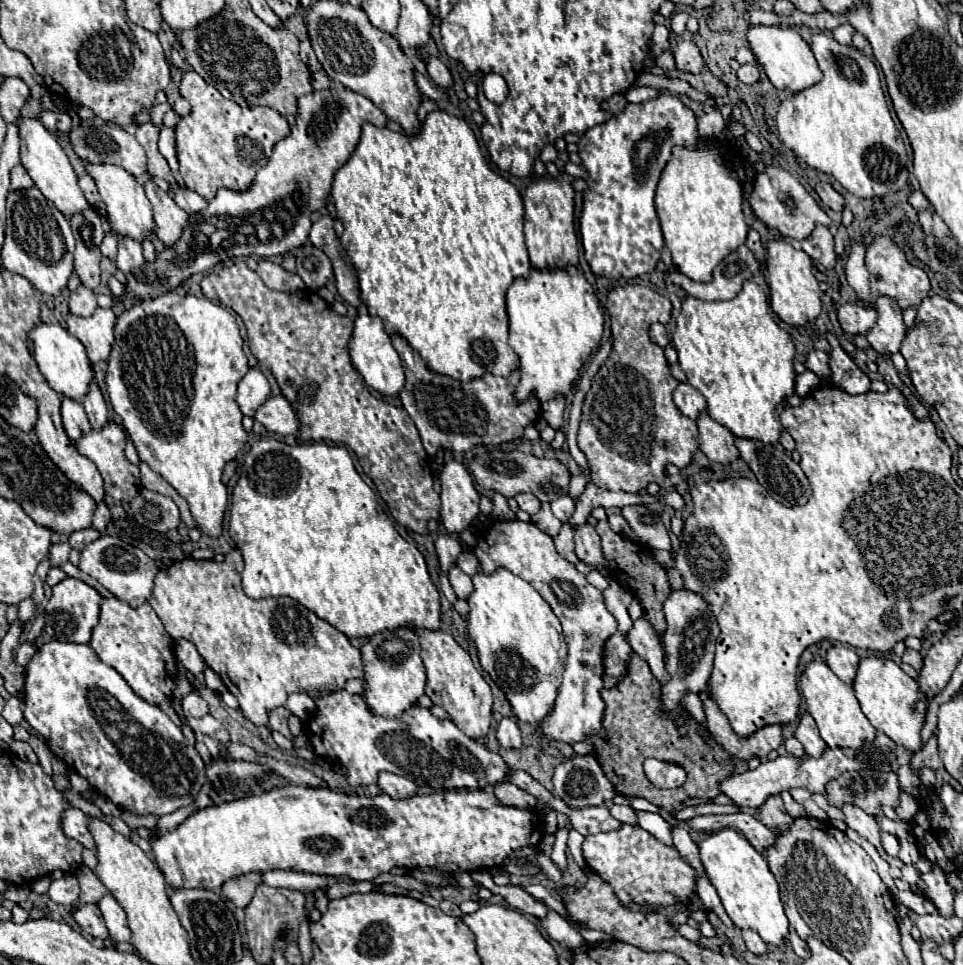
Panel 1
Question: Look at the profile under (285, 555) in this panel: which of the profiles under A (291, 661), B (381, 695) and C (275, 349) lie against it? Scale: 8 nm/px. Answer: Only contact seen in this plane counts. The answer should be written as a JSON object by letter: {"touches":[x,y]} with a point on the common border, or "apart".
{"A":{"touches":[284,596]},"B":{"touches":[391,629]},"C":{"touches":[328,443]}}

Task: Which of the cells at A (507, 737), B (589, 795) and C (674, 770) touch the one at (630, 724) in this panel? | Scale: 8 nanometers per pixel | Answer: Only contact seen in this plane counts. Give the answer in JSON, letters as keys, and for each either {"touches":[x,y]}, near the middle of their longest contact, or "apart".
{"A":"apart","B":{"touches":[606,775]},"C":{"touches":[664,761]}}

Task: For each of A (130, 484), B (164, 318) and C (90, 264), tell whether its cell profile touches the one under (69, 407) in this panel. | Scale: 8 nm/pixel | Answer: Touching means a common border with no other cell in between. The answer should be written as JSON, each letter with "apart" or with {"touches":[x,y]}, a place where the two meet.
{"A":{"touches":[83,435]},"B":"apart","C":"apart"}

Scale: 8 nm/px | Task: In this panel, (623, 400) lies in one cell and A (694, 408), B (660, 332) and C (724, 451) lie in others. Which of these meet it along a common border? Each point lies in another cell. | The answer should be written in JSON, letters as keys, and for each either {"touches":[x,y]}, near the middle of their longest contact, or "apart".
{"A":{"touches":[677,407]},"B":{"touches":[650,336]},"C":{"touches":[698,435]}}

